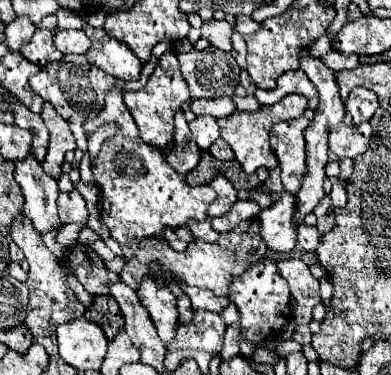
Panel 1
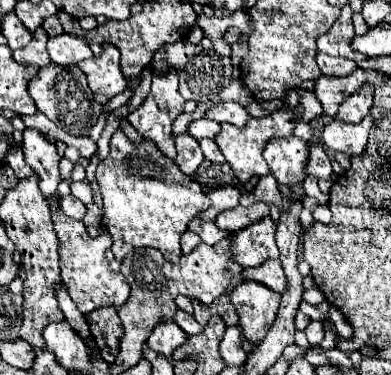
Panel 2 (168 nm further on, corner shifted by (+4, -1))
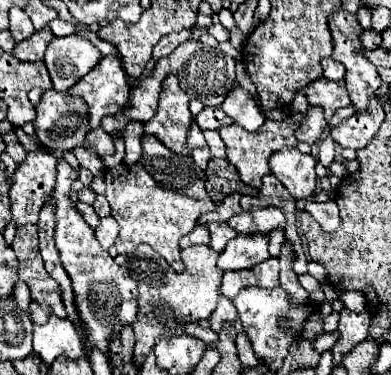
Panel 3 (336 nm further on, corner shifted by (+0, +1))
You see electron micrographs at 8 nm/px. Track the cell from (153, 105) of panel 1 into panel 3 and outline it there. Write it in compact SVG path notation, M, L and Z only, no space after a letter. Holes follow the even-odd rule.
M168 76L162 84L160 104L154 114L144 124L146 134L154 134L164 146L168 146L176 154L188 154L186 148L186 132L192 122L192 114L188 110L188 96L180 88L176 76Z

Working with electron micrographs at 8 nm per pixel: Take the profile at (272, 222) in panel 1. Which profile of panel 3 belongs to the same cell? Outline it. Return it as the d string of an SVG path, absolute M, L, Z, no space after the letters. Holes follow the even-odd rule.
M238 234L232 238L224 252L218 258L218 266L228 272L228 270L244 270L252 268L264 260L270 258L268 252L268 234Z

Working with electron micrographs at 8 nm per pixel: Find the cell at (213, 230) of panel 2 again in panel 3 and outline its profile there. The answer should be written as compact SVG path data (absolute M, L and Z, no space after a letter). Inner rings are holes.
M210 222L210 224L208 224L208 230L210 230L210 234L212 234L210 246L212 246L214 250L218 250L218 252L222 252L224 246L228 244L228 240L236 236L236 232L234 232L228 224L224 224L224 222L222 222L222 224Z

